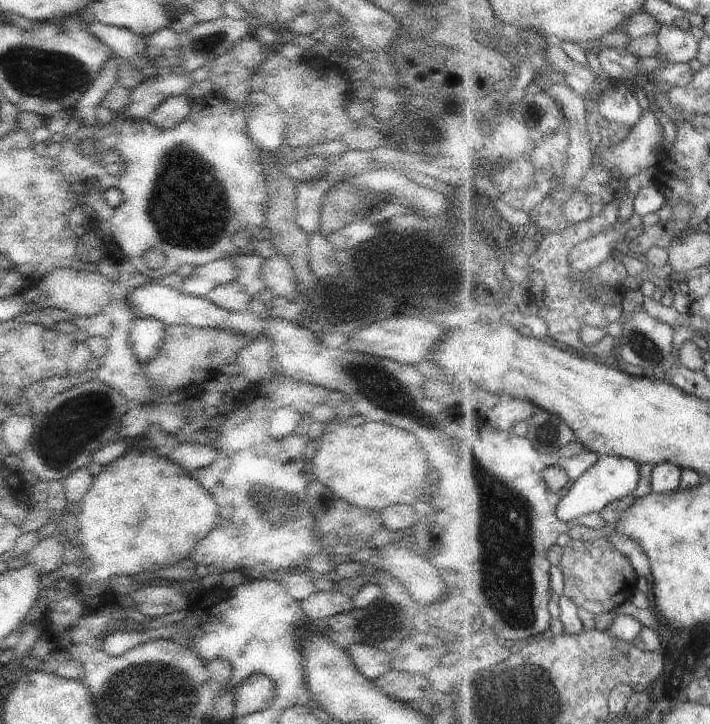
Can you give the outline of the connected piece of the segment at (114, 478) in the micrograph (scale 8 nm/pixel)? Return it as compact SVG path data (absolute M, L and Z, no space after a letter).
M158 449L146 452L125 453L119 460L107 465L94 477L92 488L84 498L84 506L77 516L80 540L85 557L94 563L94 568L84 578L102 585L109 585L115 575L128 577L141 572L154 572L178 564L190 557L194 548L219 522L219 507L216 500L182 466L160 456Z

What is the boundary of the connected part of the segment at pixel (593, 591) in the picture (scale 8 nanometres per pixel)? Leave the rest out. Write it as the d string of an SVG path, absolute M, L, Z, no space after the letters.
M608 536L584 542L573 539L565 547L565 556L559 565L565 573L567 595L579 608L591 611L595 616L616 611L630 601L639 590L640 577L630 558L608 540Z

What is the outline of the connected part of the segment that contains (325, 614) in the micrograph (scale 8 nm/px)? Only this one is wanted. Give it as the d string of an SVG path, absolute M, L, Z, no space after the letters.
M336 587L330 591L317 591L301 603L301 608L308 620L314 623L355 609L354 600Z

